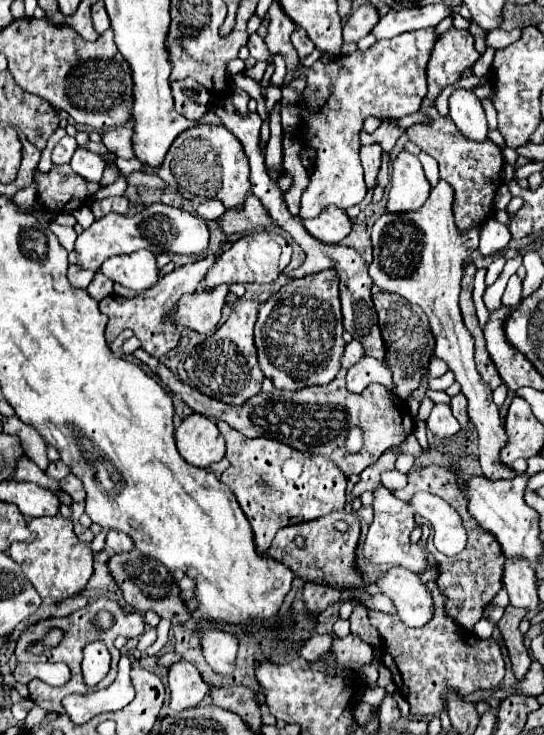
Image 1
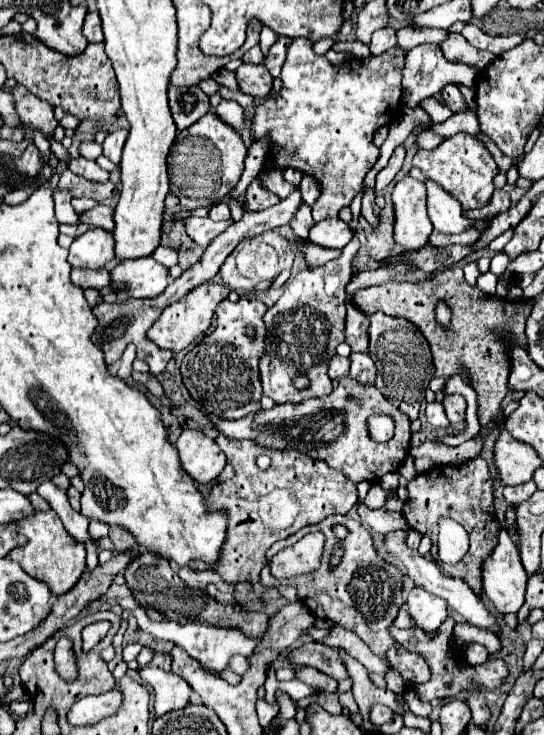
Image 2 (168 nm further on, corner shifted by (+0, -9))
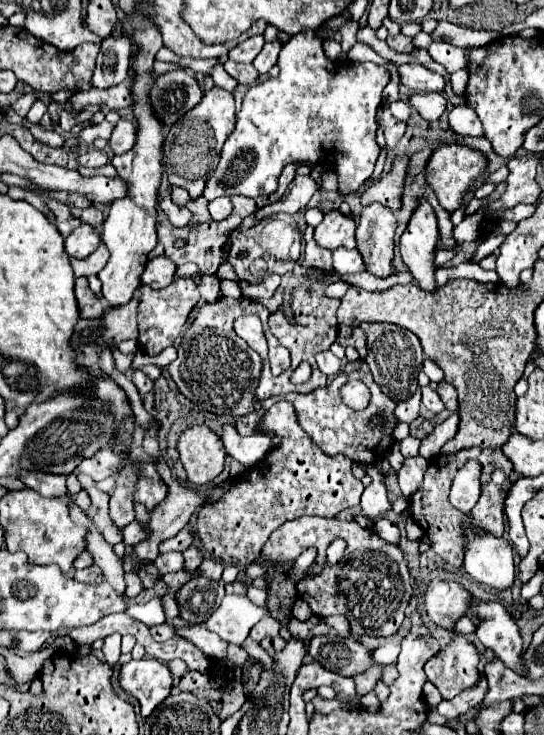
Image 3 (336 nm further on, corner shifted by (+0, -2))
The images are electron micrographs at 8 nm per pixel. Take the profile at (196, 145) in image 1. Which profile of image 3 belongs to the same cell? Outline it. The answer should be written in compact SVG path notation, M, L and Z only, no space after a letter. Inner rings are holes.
M215 86L213 90L203 94L203 100L199 102L197 108L189 110L183 118L179 118L171 126L171 130L165 138L163 162L165 162L167 180L171 182L171 186L185 188L193 200L201 198L207 178L217 170L223 144L229 138L229 134L233 132L233 128L235 128L233 94Z

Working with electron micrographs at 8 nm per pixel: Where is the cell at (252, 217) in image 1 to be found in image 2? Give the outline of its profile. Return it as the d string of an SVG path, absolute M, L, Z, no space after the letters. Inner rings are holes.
M185 217L183 219L185 223L185 231L187 235L197 243L197 245L203 245L207 247L219 233L223 233L233 221L221 221L221 223L215 223L211 221L209 217L207 219L201 219L201 217Z

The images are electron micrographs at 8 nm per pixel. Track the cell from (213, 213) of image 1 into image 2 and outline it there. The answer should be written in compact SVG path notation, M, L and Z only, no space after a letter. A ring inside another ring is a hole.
M219 203L219 205L215 205L215 207L209 211L209 217L211 217L213 221L227 221L227 219L231 219L229 205L227 205L227 203Z

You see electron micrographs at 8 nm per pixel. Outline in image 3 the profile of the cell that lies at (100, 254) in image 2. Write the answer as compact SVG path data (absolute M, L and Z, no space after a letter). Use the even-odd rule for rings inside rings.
M81 224L77 230L71 232L71 236L65 238L65 250L71 258L87 258L97 250L99 244L101 234L89 224Z

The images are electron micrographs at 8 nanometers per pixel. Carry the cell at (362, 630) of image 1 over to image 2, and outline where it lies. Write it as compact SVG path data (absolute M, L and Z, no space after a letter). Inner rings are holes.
M331 515L331 517L323 519L321 523L303 527L297 533L293 533L291 537L287 537L283 541L277 541L265 553L267 563L271 561L271 557L275 553L279 553L281 549L297 543L301 537L305 537L307 533L313 533L313 531L325 533L325 549L323 549L323 555L321 555L321 567L317 571L293 577L293 579L275 579L271 575L271 571L269 571L269 565L265 565L261 569L261 583L265 587L279 587L283 583L295 583L297 589L299 589L299 597L301 597L303 605L309 607L313 617L325 619L325 621L333 621L333 623L337 623L341 627L351 629L353 633L357 633L365 641L365 645L375 655L385 659L387 649L395 643L393 637L389 637L389 627L393 625L401 605L405 603L403 597L401 597L401 587L403 587L403 573L401 573L401 569L397 569L393 563L383 561L377 555L377 549L373 547L371 533L361 523L357 523L357 521L353 521L353 519L345 517L345 515ZM335 525L347 527L349 537L345 537L343 541L337 541L337 537L333 535L333 527ZM337 545L341 545L345 549L345 555L343 555L339 567L329 571L329 555L331 555L331 549L337 547Z

